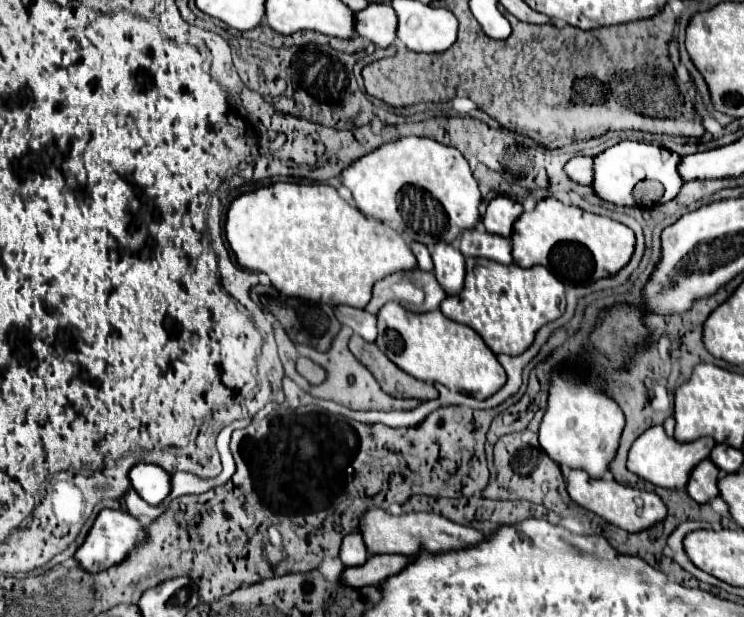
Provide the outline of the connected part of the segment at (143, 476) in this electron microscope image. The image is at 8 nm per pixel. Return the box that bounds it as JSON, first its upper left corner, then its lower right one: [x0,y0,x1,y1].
[129,464,171,506]

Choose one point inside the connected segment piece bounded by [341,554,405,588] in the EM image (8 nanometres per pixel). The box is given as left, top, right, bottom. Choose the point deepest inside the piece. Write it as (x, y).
(376, 568)

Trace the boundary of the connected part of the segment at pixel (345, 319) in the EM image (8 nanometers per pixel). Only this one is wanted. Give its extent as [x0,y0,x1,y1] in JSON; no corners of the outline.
[335,306,377,342]

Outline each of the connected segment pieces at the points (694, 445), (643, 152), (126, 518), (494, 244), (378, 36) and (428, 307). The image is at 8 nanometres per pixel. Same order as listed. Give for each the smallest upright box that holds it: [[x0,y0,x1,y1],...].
[[627,426,715,488],[591,140,683,206],[75,510,147,572],[459,226,513,264],[355,4,397,48],[417,272,447,312]]

